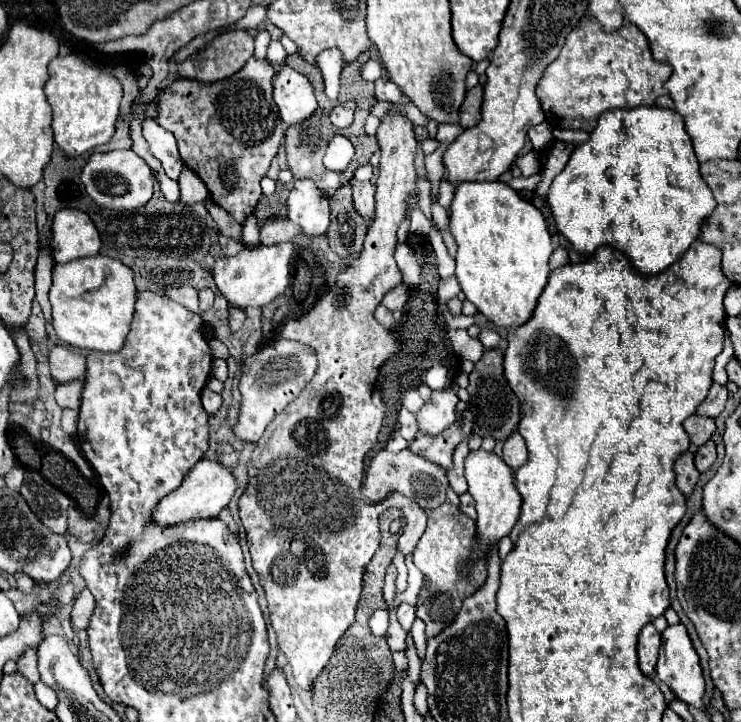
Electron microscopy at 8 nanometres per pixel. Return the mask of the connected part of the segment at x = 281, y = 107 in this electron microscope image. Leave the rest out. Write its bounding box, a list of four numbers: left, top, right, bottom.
[274,66,318,126]

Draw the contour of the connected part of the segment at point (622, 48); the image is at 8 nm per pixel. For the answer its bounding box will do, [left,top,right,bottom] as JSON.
[536,16,670,132]

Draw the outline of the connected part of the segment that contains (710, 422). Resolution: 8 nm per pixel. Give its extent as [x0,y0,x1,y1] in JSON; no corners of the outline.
[684,414,716,446]

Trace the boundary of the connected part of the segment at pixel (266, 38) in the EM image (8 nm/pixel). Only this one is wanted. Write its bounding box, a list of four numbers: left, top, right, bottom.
[254,30,270,58]

